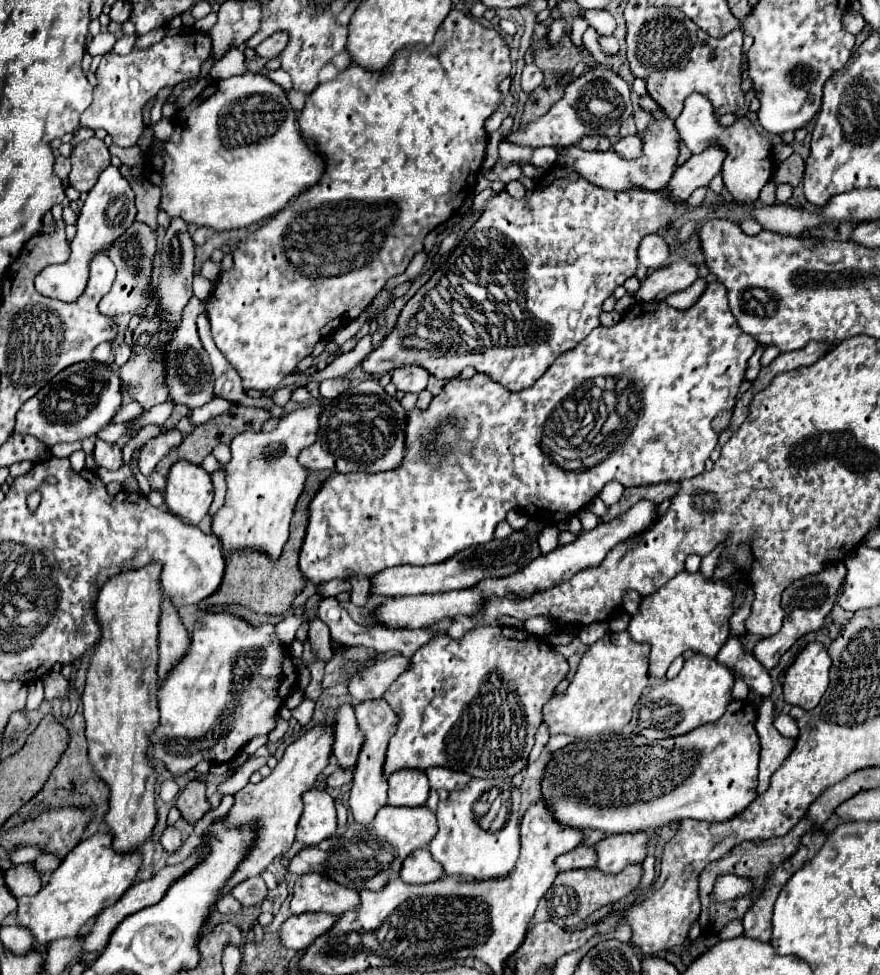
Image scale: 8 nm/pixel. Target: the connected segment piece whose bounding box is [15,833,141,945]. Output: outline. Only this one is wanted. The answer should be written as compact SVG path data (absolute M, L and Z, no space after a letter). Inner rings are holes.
M97 833L85 841L81 841L65 859L63 863L51 873L49 883L33 897L21 897L19 907L17 907L17 927L25 927L31 931L33 939L41 945L49 945L55 939L75 939L81 931L81 927L93 917L99 915L105 907L111 907L113 903L117 903L117 899L131 887L137 871L141 865L141 855L135 853L115 853L111 849L111 835L109 833Z

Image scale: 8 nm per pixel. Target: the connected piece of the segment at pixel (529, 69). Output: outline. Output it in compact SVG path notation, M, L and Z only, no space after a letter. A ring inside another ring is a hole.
M525 65L523 75L521 75L521 87L523 91L531 93L535 87L539 87L543 81L543 71L537 65Z

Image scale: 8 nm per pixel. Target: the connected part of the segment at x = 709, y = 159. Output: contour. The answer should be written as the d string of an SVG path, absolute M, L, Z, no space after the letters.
M711 145L699 155L691 155L683 165L679 165L669 181L669 193L677 201L685 201L697 187L709 185L709 181L721 171L725 161L725 149Z

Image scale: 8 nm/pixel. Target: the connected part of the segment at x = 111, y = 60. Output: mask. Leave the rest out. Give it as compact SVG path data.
M183 29L173 37L151 45L149 49L133 49L131 55L105 55L97 67L99 85L93 89L93 103L83 111L81 125L91 129L105 129L117 147L131 147L137 143L143 131L141 111L143 105L157 97L159 89L175 87L183 81L199 77L201 65L211 59L213 43L209 35L197 29Z

